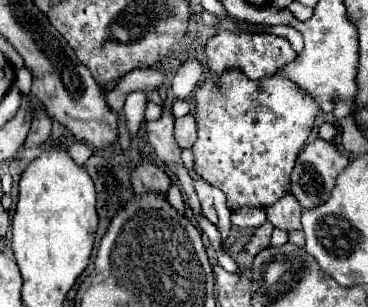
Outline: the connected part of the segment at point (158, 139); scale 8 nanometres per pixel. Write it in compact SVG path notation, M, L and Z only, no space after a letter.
M163 109L161 119L147 123L147 137L149 137L149 143L151 143L153 151L157 153L157 157L169 167L171 173L177 175L181 189L187 195L189 207L195 213L201 213L201 205L199 205L199 199L197 199L197 193L193 187L193 179L181 161L181 147L177 145L175 135L173 135L173 115Z

